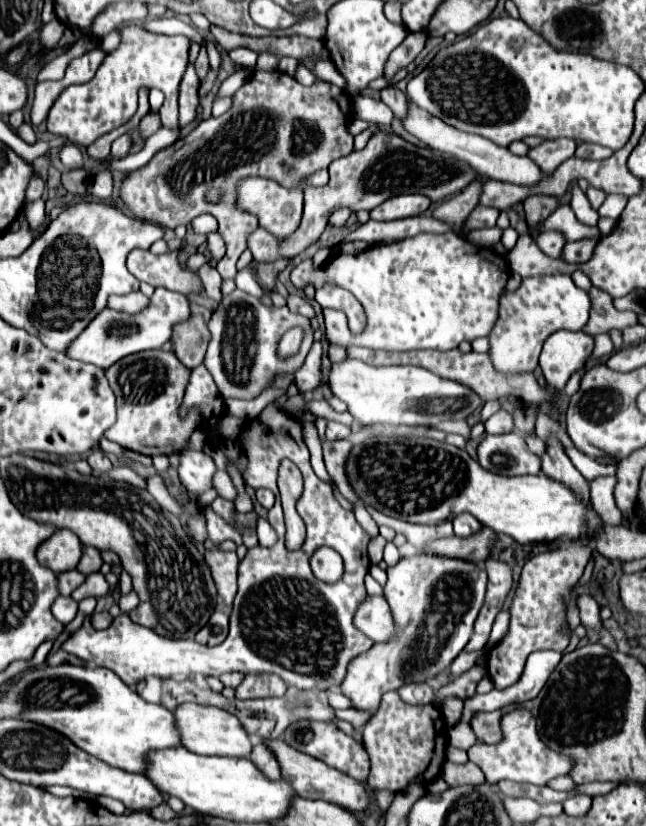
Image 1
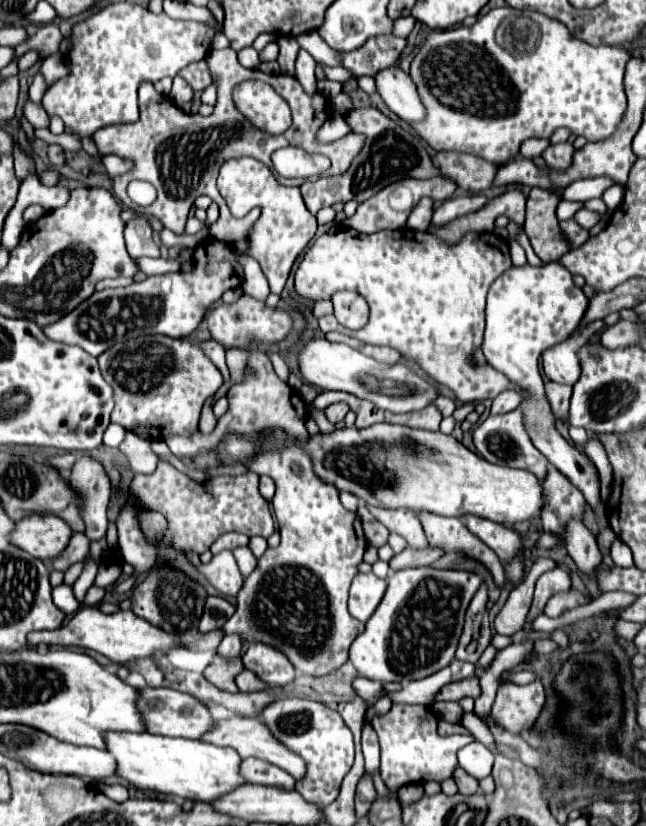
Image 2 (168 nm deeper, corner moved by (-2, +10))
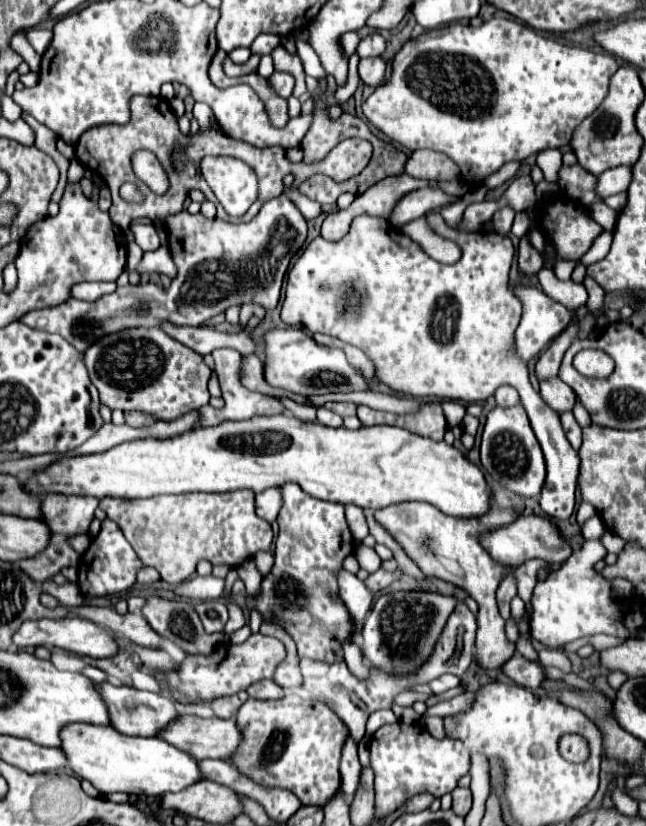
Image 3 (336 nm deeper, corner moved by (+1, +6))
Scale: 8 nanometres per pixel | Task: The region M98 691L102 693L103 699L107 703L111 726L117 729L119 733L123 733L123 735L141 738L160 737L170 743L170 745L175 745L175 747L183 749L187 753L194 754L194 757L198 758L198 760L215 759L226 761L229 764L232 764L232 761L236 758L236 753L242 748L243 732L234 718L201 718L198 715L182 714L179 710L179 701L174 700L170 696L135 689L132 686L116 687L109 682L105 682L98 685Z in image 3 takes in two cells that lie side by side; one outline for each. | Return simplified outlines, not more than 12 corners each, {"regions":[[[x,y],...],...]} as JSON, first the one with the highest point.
{"regions":[[[98,685],[111,726],[123,735],[158,737],[178,720],[170,696]],[[179,714],[158,735],[198,760],[232,764],[243,732],[234,718]]]}

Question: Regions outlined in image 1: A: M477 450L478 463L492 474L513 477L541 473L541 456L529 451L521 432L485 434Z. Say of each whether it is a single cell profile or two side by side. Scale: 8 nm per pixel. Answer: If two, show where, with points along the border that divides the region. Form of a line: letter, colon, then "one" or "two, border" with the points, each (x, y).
A: one

